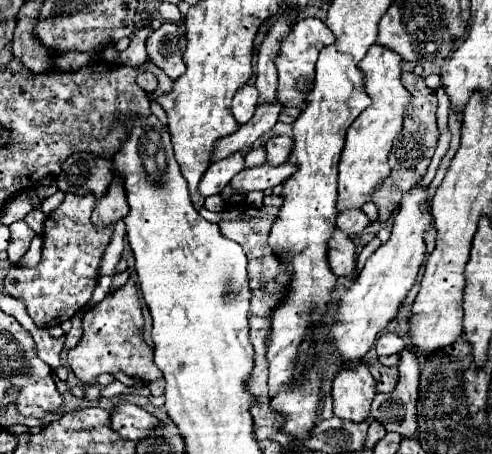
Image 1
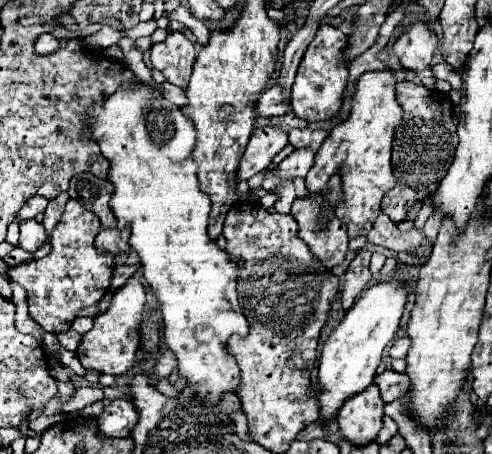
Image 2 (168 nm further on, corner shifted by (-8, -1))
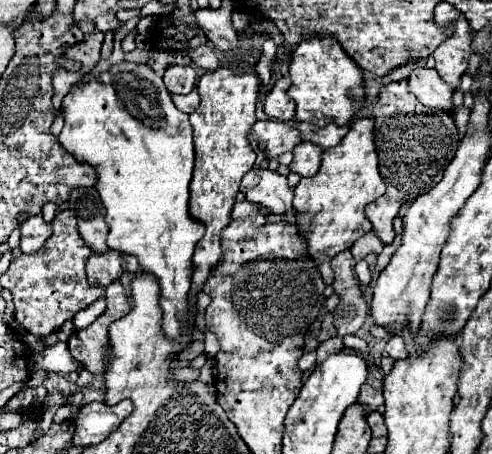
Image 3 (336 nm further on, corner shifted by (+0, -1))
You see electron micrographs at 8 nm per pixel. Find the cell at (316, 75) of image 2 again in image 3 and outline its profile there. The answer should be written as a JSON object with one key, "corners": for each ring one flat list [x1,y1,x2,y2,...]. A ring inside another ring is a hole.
{"corners":[[310,38,302,40,292,52,290,62,292,86,288,96,296,102,296,120,326,126,330,122,346,126,360,108,366,106,366,90,362,68,342,50,336,38]]}

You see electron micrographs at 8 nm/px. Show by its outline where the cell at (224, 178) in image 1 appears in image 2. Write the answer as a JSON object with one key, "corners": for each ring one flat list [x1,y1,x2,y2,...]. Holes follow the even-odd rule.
{"corners":[[260,126,254,130,252,140,246,146,246,152,240,158,238,170,236,170,236,180,248,180,254,174,262,172,268,168,272,158,288,144,288,134,272,128,272,126]]}

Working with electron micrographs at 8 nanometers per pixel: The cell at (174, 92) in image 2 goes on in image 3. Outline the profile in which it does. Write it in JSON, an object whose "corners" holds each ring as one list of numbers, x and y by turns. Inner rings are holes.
{"corners":[[192,90,190,94,184,94,184,96,172,96,172,100,186,114,192,114,200,106,200,94,198,94,198,90]]}

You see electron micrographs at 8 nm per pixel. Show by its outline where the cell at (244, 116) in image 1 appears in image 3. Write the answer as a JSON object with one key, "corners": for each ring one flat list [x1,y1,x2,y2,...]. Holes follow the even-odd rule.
{"corners":[[282,76,272,92,266,96,266,102,264,102,264,112,274,118,274,120,280,120,280,122,288,122,288,120,294,120,294,114,296,114,296,104,288,98,288,86,292,84,292,80,288,76]]}

